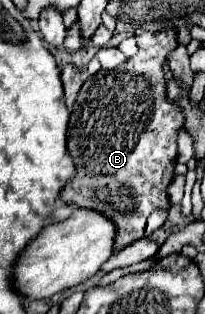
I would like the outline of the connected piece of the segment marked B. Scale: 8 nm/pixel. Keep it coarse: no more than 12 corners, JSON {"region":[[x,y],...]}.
{"region":[[177,32],[89,76],[61,202],[105,214],[115,252],[171,206],[183,112],[165,98]]}

